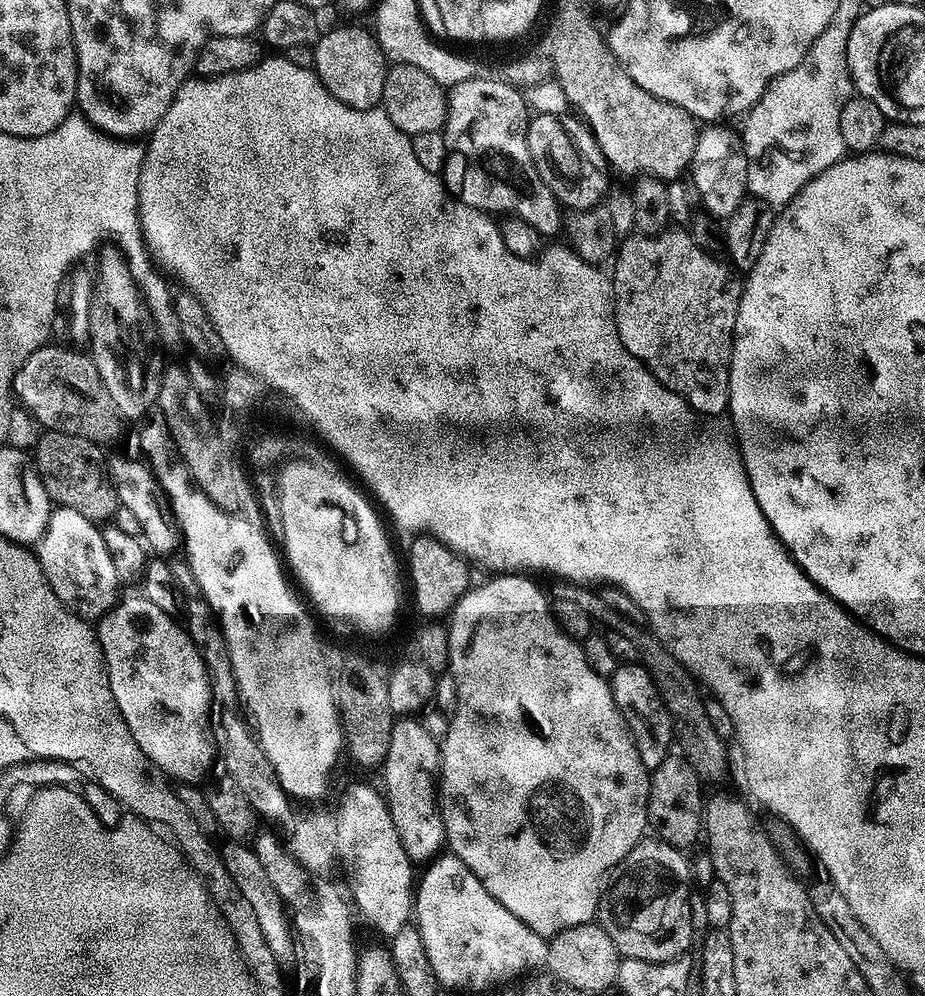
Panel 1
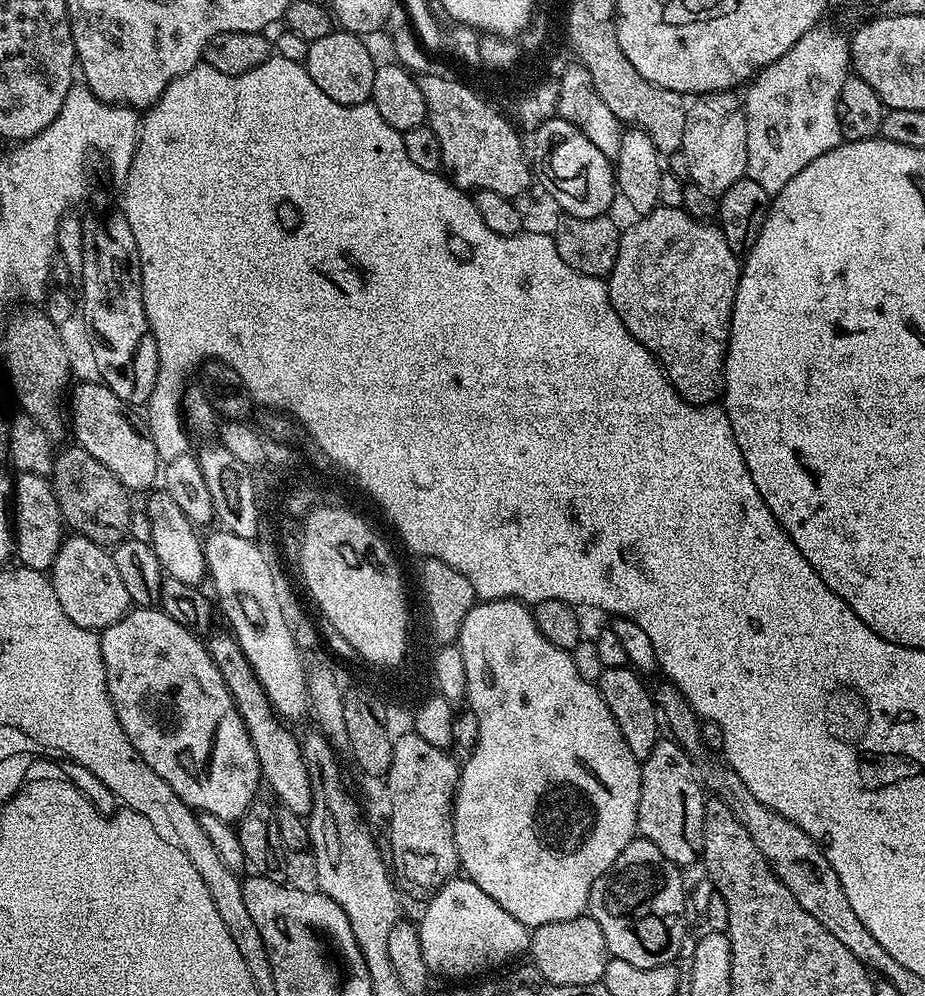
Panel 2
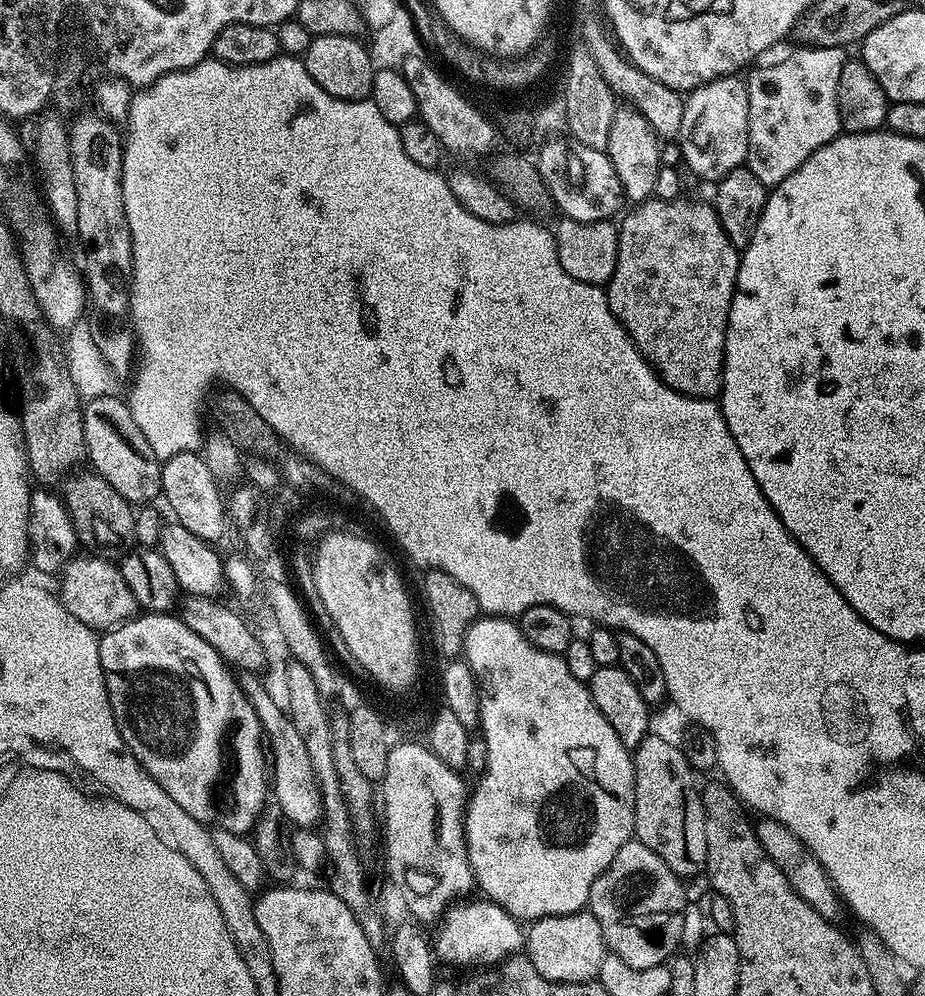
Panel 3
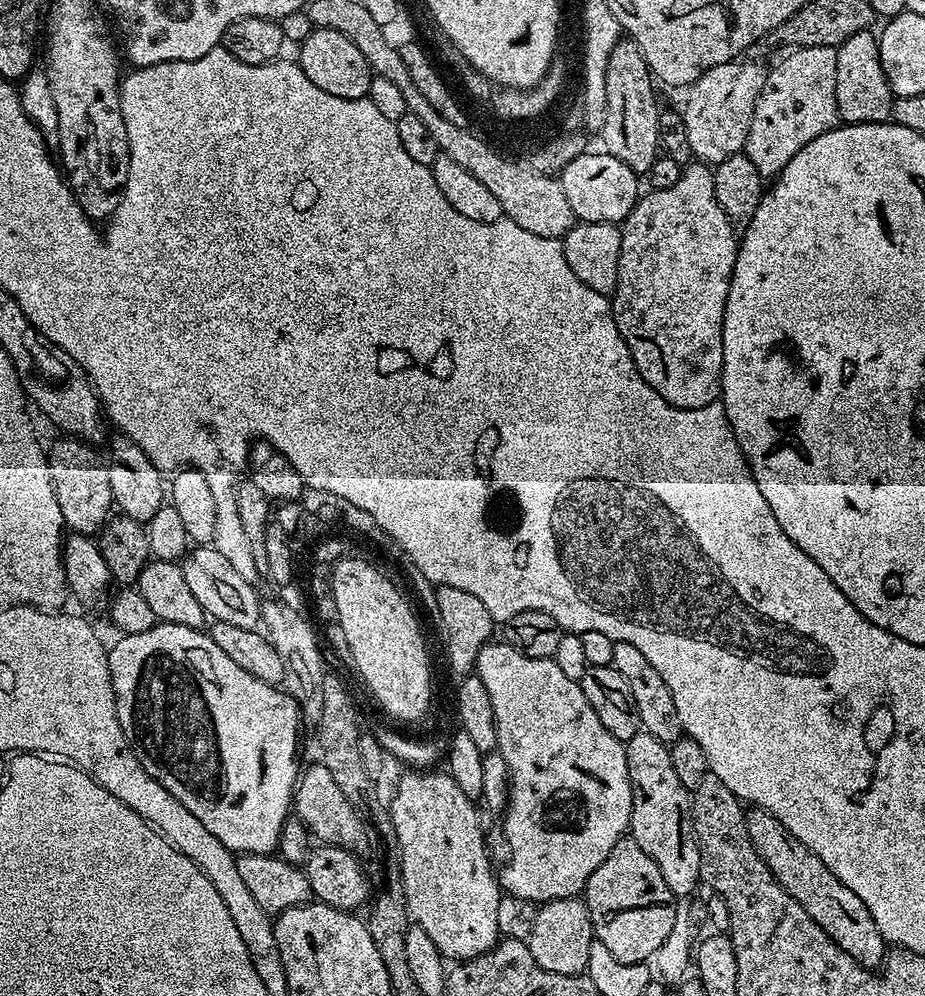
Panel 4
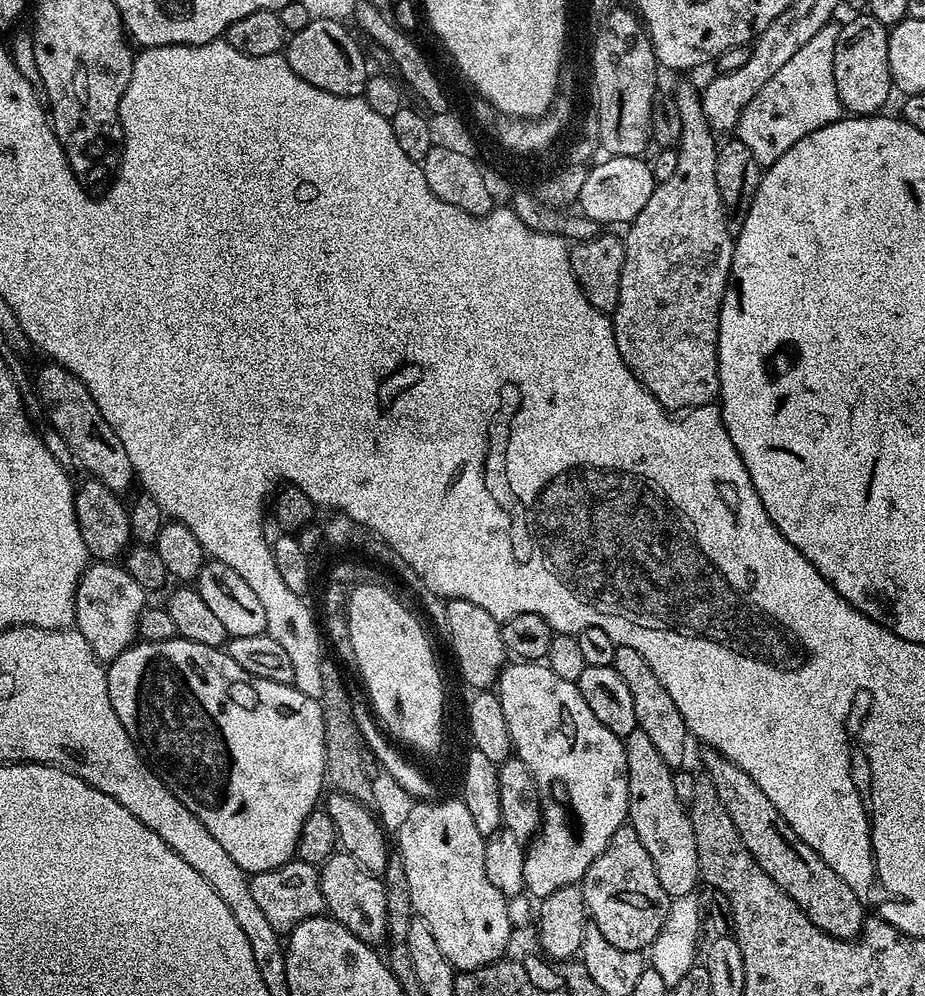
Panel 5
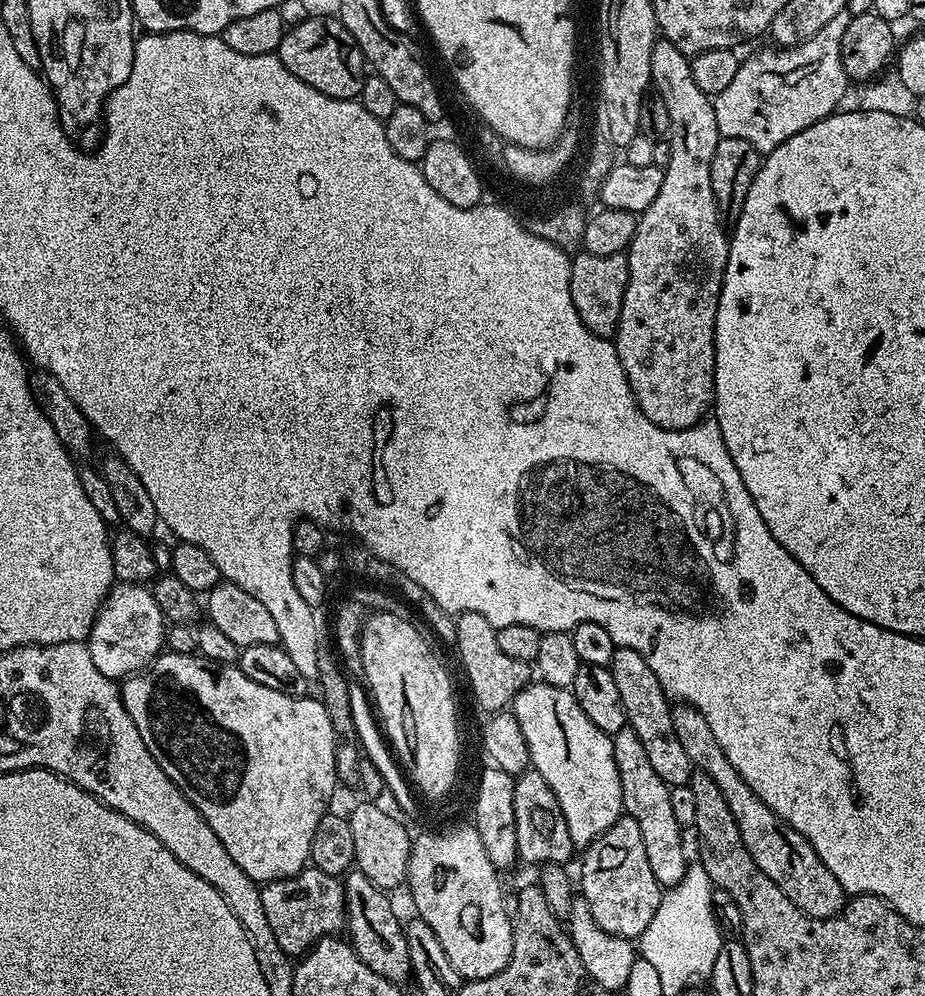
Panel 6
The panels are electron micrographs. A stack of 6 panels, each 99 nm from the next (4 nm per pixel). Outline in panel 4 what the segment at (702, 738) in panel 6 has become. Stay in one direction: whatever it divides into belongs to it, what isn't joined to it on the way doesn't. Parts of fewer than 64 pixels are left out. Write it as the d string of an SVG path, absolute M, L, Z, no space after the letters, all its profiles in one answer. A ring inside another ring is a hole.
M753 807L745 815L744 821L750 842L754 842L754 850L762 858L762 862L766 862L786 894L790 894L790 898L794 898L794 902L798 902L798 906L802 906L802 910L806 910L806 914L810 914L810 918L818 922L818 926L822 926L828 937L842 951L850 954L854 962L864 968L879 969L886 959L886 941L878 930L878 922L874 922L870 910L866 910L866 902L862 902L862 898L858 898L858 894L854 894L850 886L834 878L822 858L818 858L814 850L802 846L802 842L790 835L786 826L782 826L782 822L774 818L774 814Z

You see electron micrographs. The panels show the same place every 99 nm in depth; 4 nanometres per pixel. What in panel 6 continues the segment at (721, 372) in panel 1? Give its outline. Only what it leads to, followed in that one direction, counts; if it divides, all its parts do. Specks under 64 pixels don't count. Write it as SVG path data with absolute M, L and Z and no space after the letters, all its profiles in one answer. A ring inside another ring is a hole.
M663 38L657 39L656 45L650 50L650 74L652 75L651 87L655 95L662 98L669 114L669 130L666 137L666 163L663 165L664 177L662 178L662 190L658 190L658 198L650 202L650 206L644 212L639 213L636 221L636 229L632 240L629 242L626 255L628 257L629 282L626 286L626 294L622 298L622 314L618 318L614 343L616 353L622 362L622 370L630 382L630 390L634 394L636 404L654 422L663 428L669 428L677 432L683 428L692 428L709 415L714 404L714 374L716 373L716 315L718 314L718 298L724 281L724 271L728 261L728 242L725 225L720 219L716 203L714 202L714 190L710 186L710 162L714 162L714 150L722 139L718 130L718 118L714 118L713 97L698 88L691 76L692 61L689 56L682 54L674 42Z

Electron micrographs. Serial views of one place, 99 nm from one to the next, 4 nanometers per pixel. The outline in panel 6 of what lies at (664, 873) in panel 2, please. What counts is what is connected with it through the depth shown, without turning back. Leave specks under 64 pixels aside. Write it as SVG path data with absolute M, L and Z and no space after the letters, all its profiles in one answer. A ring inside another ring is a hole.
M621 814L597 840L583 849L584 861L580 864L578 888L582 899L590 906L594 922L615 936L639 938L650 926L654 910L658 910L662 895L662 886L650 870L646 858L646 845L642 843L642 834L638 831L638 822L626 814Z

